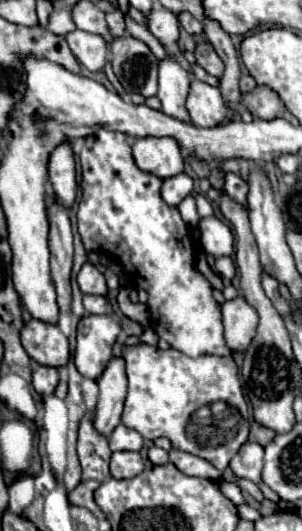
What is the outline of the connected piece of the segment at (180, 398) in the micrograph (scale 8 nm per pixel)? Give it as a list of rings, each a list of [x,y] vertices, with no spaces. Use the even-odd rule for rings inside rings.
[[[151,345],[123,347],[123,359],[127,361],[127,377],[129,377],[129,393],[125,399],[123,425],[139,431],[145,439],[167,437],[175,449],[187,451],[201,459],[207,459],[219,471],[227,469],[231,457],[239,451],[239,447],[247,441],[249,435],[249,407],[243,397],[243,389],[237,377],[237,365],[233,357],[217,357],[217,355],[201,355],[197,359],[183,355],[175,349],[159,349]],[[215,401],[225,401],[239,409],[243,417],[243,425],[235,433],[235,437],[223,437],[221,447],[203,449],[203,441],[187,439],[185,427],[189,417],[203,405],[211,405]]]

